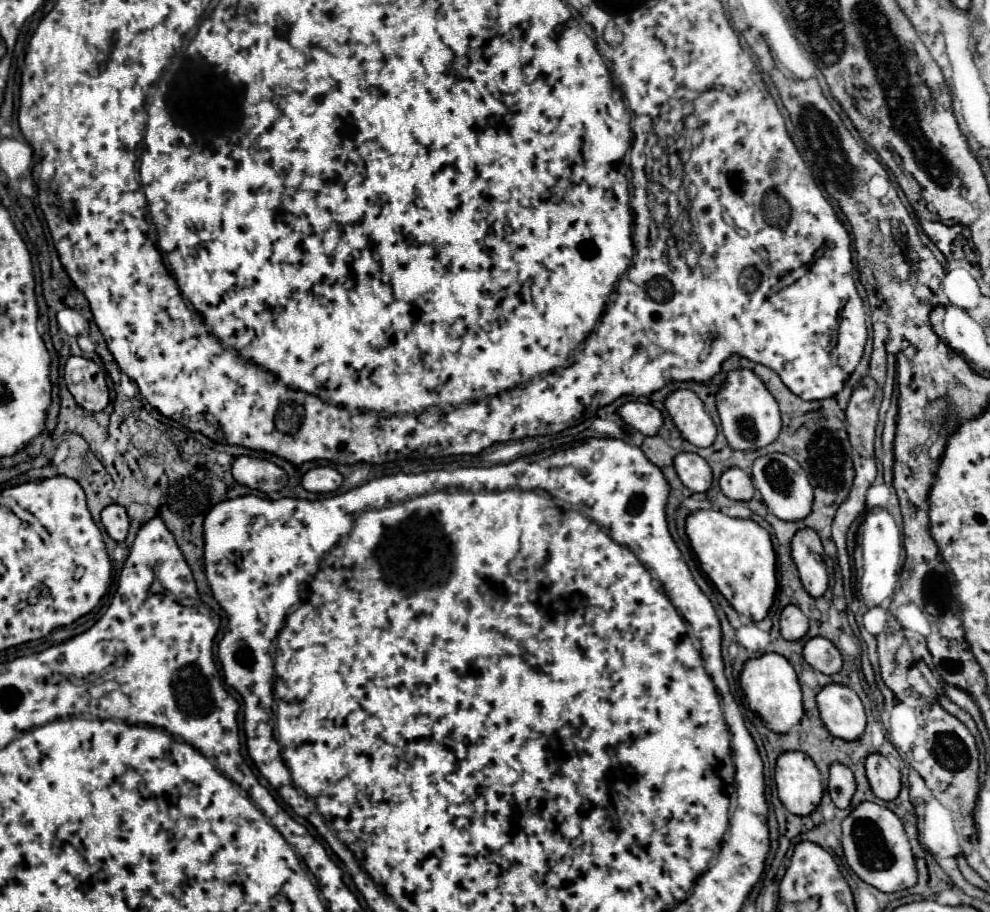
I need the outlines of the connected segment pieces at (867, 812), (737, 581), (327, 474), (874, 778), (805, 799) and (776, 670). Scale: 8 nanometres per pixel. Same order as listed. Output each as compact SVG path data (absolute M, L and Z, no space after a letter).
M865 801L843 821L843 851L849 867L869 885L883 893L903 891L917 883L917 867L901 819L877 803Z
M713 509L691 513L687 517L685 531L703 571L711 577L721 595L733 605L733 609L751 621L765 619L777 591L777 557L773 551L771 535L751 519L727 517Z
M315 467L303 475L303 487L311 493L333 493L339 489L343 477L333 467Z
M869 755L867 759L867 779L873 793L883 801L897 799L901 791L901 771L893 767L883 755Z
M801 751L783 753L779 757L775 781L781 803L793 815L811 815L823 797L821 775L813 759L809 759L809 755Z
M765 653L749 659L741 671L741 687L745 691L749 707L763 717L763 723L775 733L789 733L803 719L801 687L791 663L777 653Z

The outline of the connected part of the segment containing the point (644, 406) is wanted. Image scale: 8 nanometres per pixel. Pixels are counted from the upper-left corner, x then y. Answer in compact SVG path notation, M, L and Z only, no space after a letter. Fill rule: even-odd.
M629 401L619 409L621 419L631 425L633 429L641 431L643 435L657 435L661 425L663 425L663 415L657 407L649 405L649 403L641 403L641 401Z

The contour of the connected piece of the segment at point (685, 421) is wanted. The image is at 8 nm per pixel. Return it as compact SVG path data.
M687 389L675 391L665 399L665 407L673 417L681 435L695 447L711 447L717 435L717 427L705 413L701 399Z

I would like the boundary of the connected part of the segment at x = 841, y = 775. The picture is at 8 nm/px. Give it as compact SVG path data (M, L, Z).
M835 763L831 767L829 795L831 795L833 803L839 809L847 809L851 805L851 799L855 795L855 777L853 777L853 773L845 765Z

